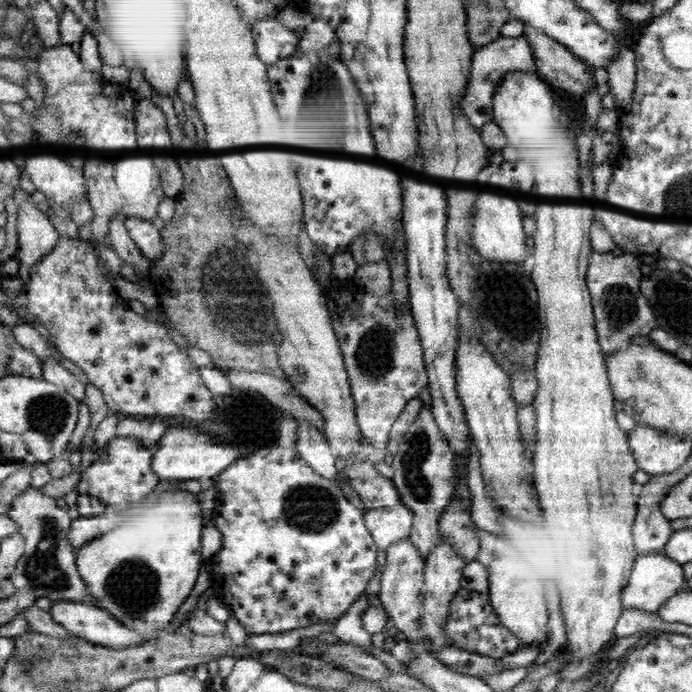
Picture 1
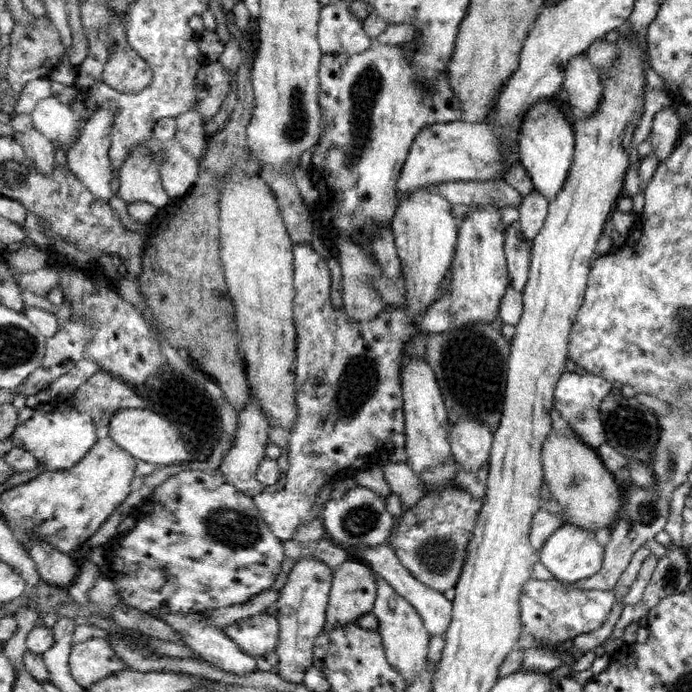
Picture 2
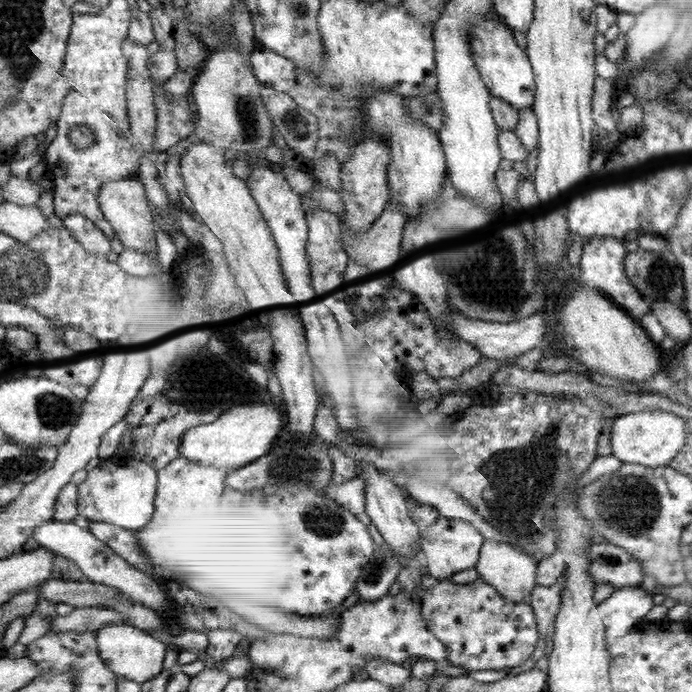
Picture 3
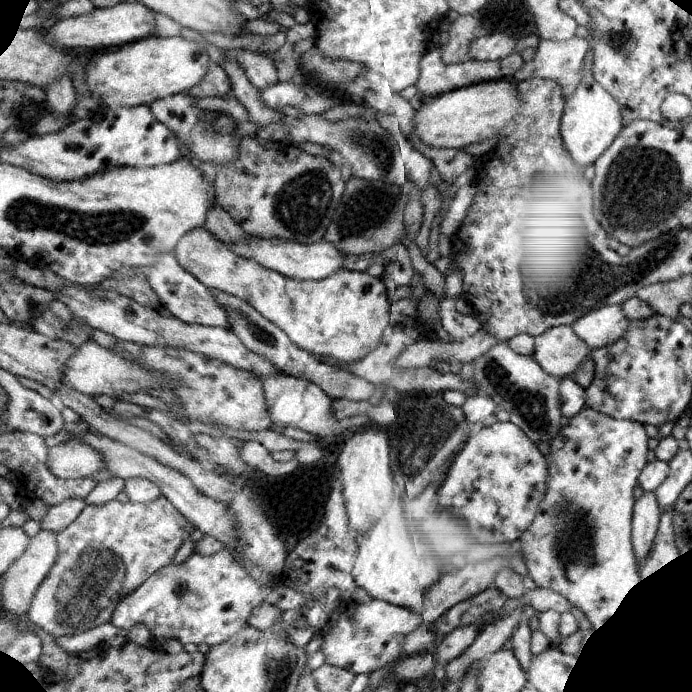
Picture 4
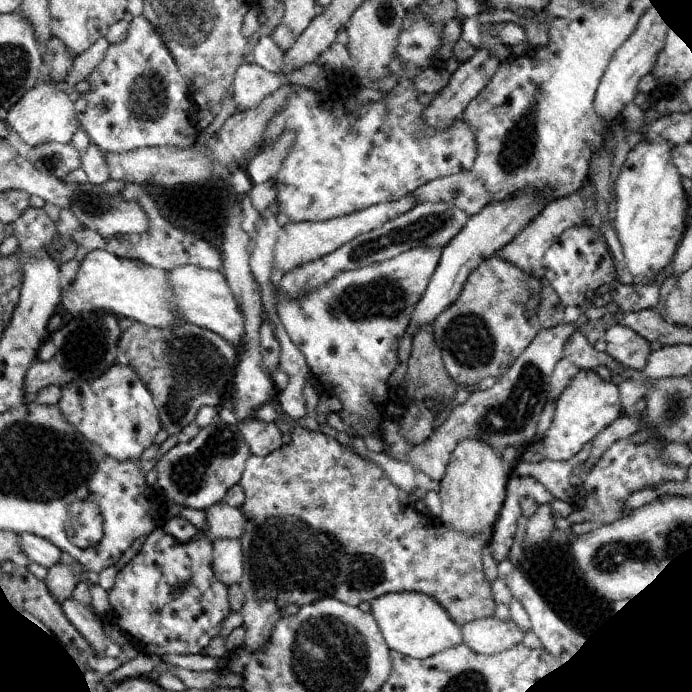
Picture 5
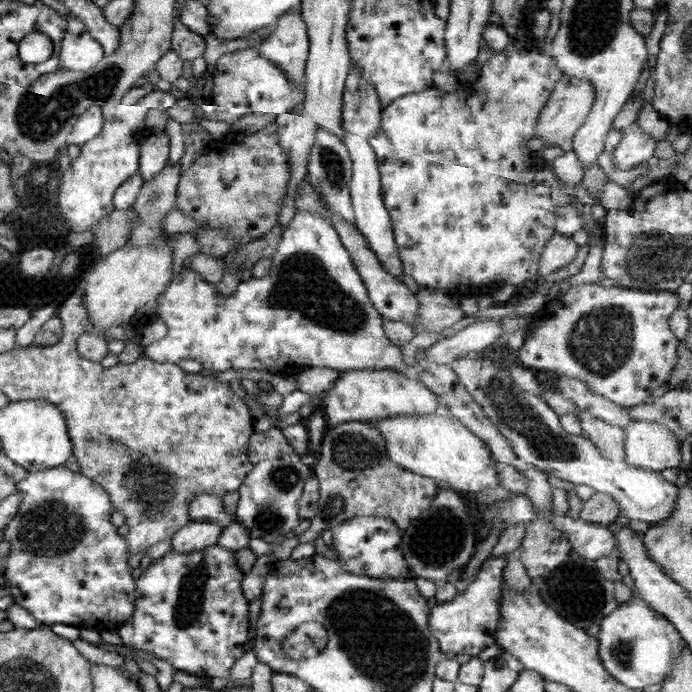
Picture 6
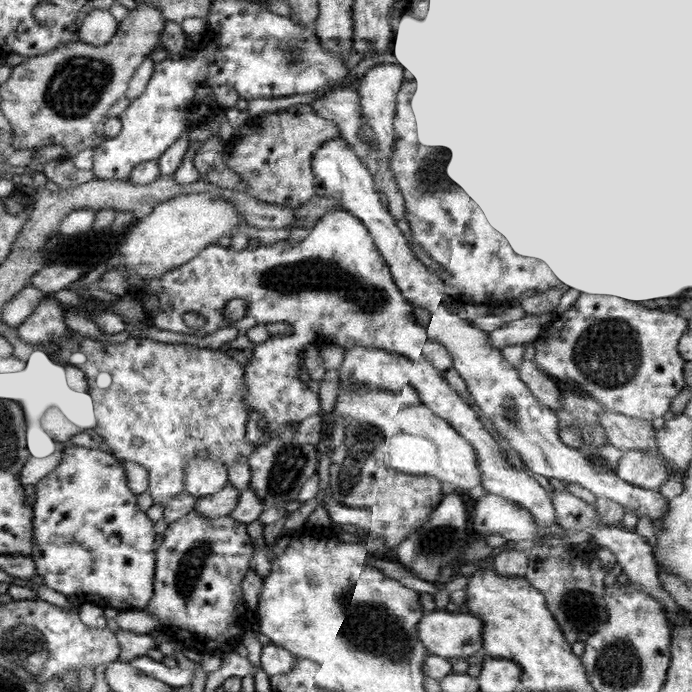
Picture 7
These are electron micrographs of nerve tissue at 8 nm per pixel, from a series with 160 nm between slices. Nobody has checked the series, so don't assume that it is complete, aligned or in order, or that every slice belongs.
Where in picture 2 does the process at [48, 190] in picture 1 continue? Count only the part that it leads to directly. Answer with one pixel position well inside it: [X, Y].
[56, 120]

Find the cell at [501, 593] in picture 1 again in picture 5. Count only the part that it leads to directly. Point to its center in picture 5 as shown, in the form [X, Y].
[228, 566]

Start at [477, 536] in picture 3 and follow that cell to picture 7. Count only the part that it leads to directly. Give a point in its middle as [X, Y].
[202, 477]

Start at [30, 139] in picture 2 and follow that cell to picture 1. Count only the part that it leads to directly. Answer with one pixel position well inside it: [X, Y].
[38, 237]

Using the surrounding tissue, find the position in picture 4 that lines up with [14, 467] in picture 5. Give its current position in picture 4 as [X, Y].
[581, 552]

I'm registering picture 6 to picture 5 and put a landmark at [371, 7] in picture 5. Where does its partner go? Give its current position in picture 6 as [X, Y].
[572, 110]

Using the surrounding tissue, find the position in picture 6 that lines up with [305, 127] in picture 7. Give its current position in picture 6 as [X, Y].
[276, 146]

